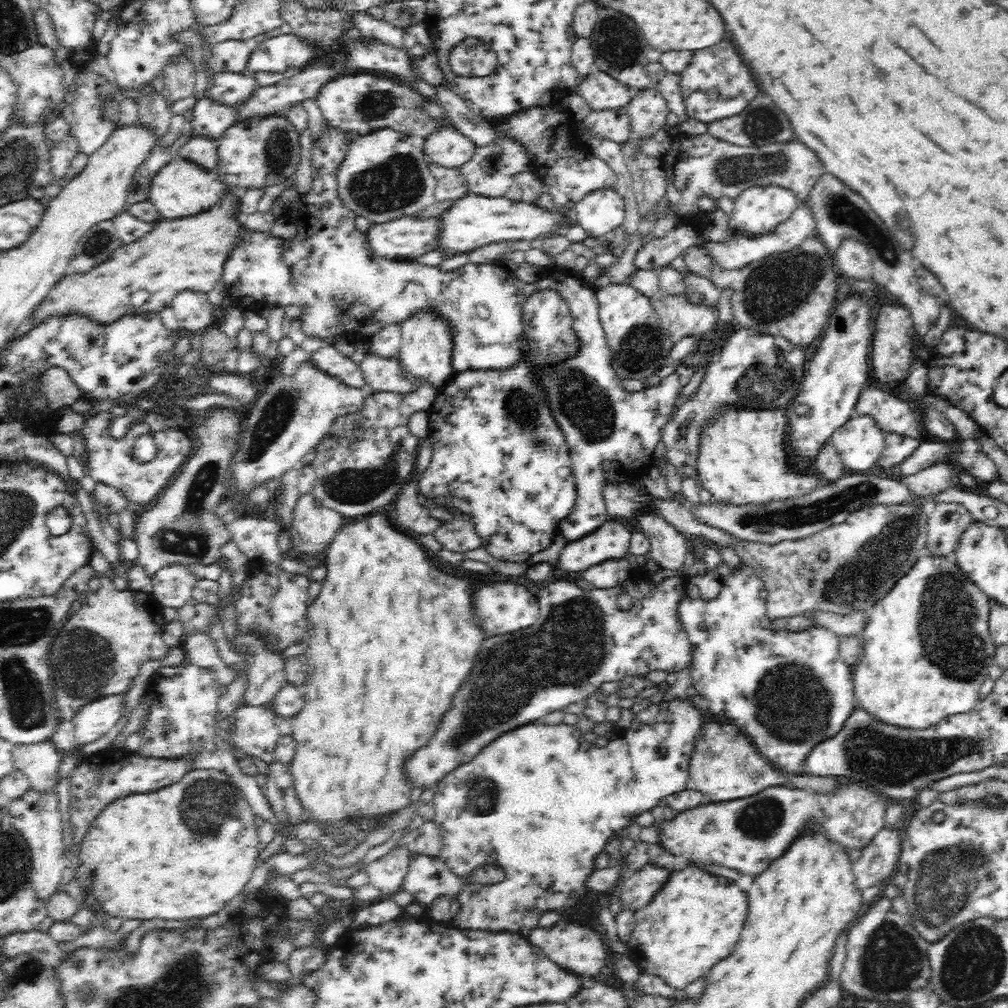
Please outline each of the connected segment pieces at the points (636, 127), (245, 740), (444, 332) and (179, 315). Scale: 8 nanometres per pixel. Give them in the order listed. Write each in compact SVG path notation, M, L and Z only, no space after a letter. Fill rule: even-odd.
M655 89L635 92L624 110L630 115L630 134L625 143L635 147L641 146L642 138L650 138L660 128L667 127L666 116L670 110L664 97Z
M238 704L230 717L235 719L235 728L230 736L232 744L243 752L244 757L269 764L281 736L276 725L277 716L270 704Z
M424 311L411 316L401 325L399 354L396 356L402 371L409 380L426 381L437 390L452 377L452 335L448 323L434 311Z
M188 289L176 294L169 306L174 311L181 333L193 334L212 324L218 302L214 295Z

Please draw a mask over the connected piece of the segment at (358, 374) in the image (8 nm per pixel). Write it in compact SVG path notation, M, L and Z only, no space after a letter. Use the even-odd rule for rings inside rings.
M328 345L326 347L310 352L308 359L318 371L338 378L341 383L354 388L365 389L364 377L358 363L355 363L349 355L346 347Z

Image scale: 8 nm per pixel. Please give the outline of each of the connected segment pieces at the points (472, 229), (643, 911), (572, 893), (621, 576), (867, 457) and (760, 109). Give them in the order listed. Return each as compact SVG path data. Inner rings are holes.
M468 193L464 198L449 202L443 206L439 215L443 222L439 248L450 255L466 253L492 243L506 243L510 240L529 240L538 244L546 236L564 233L568 226L566 216L552 210L544 210L536 203L514 202L506 197L484 198L484 195L476 193Z
M681 863L652 900L635 911L636 926L627 942L627 953L641 973L660 977L668 986L683 990L698 978L704 978L714 964L734 952L746 922L747 910L745 884L715 875L710 868L695 863Z
M687 697L673 699L670 701L660 701L657 704L652 704L650 708L643 708L638 713L635 713L632 719L632 742L626 738L616 738L611 745L608 744L608 750L598 748L604 746L602 743L586 744L582 733L574 726L565 723L557 724L556 726L544 726L544 724L526 724L522 728L516 728L508 734L502 734L498 740L494 740L488 748L484 748L484 752L480 752L476 758L470 760L466 764L460 765L452 772L449 772L442 780L439 780L438 789L433 796L433 809L435 815L433 822L440 828L442 836L442 850L439 857L447 864L447 867L458 876L466 876L476 870L476 868L484 865L494 865L504 871L505 877L502 882L493 884L492 886L483 886L481 884L469 884L464 887L462 892L456 897L461 904L459 911L455 914L449 924L456 926L458 929L472 928L474 930L508 930L517 932L523 930L526 923L529 922L531 912L544 913L548 910L560 910L560 908L572 908L578 906L582 902L586 902L589 888L587 880L592 876L594 870L594 858L606 850L605 846L609 842L615 843L616 840L624 833L630 832L633 821L642 812L650 811L654 806L660 804L662 798L668 795L676 794L681 790L688 788L686 782L688 778L688 762L693 748L695 747L696 739L700 728L702 728L702 714L700 710L696 710L698 706L692 706L690 699ZM598 758L606 764L598 764Z
M623 558L606 560L592 566L582 573L584 580L592 584L593 588L612 588L622 584L628 578L630 564Z
M854 415L829 438L847 470L878 468L887 432L870 416Z
M758 94L740 114L708 123L708 133L714 138L742 147L762 147L766 144L783 143L795 139L792 125L784 112L768 96Z

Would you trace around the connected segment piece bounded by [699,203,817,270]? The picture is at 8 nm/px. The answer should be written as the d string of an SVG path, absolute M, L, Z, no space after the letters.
M800 203L799 207L783 223L762 236L754 237L735 230L733 234L730 234L730 238L724 240L724 242L714 242L706 239L699 246L711 263L716 263L726 270L740 270L740 268L744 268L755 261L766 259L768 256L792 251L804 240L812 237L817 237L812 211Z

